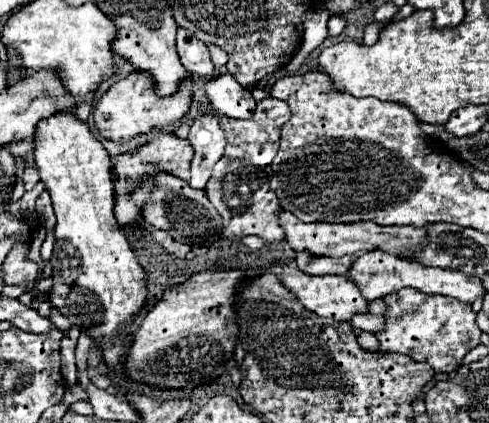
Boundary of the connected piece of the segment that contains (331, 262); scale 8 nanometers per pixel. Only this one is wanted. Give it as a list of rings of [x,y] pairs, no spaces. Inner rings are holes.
[[[300,251],[300,253],[296,253],[294,261],[296,261],[298,269],[308,275],[348,275],[354,255],[320,257],[320,255],[310,255],[308,251]]]

